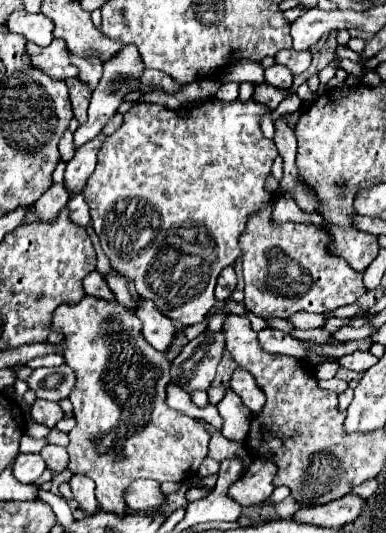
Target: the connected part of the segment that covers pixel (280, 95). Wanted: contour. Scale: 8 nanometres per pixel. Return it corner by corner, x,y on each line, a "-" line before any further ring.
256,84
252,98
258,100
258,104
268,106
270,110
276,110
276,106
278,106
288,94
290,94
288,90
278,90
278,88
272,88
272,86
268,86
268,84

